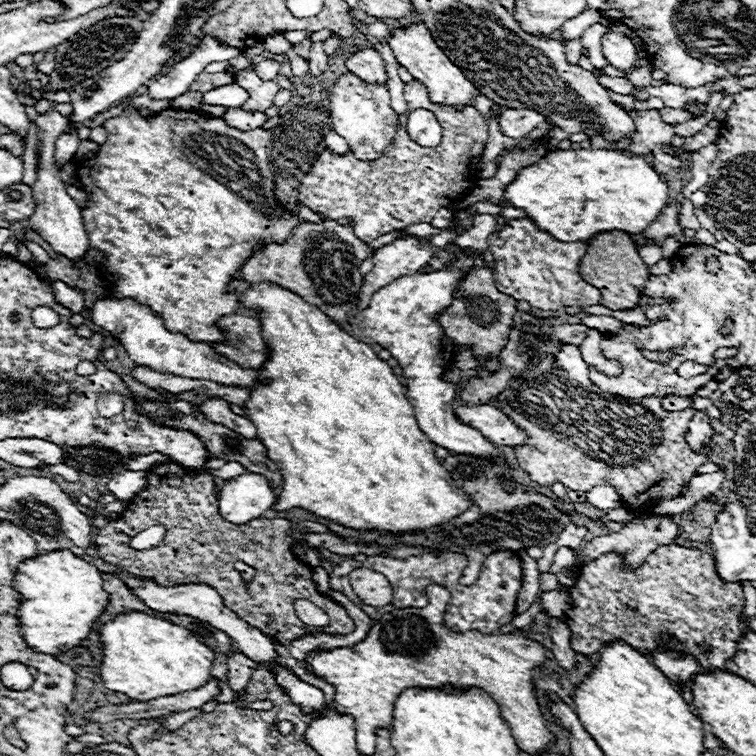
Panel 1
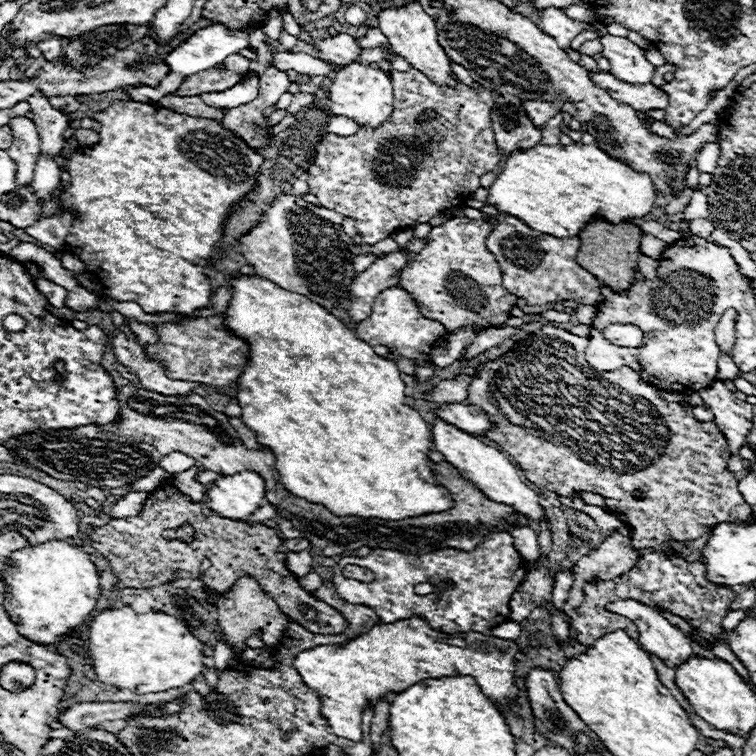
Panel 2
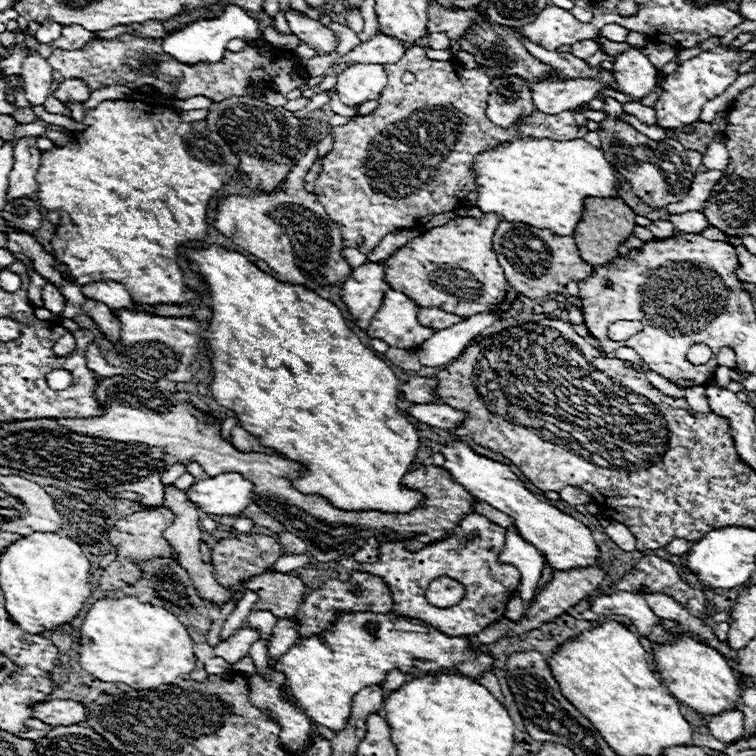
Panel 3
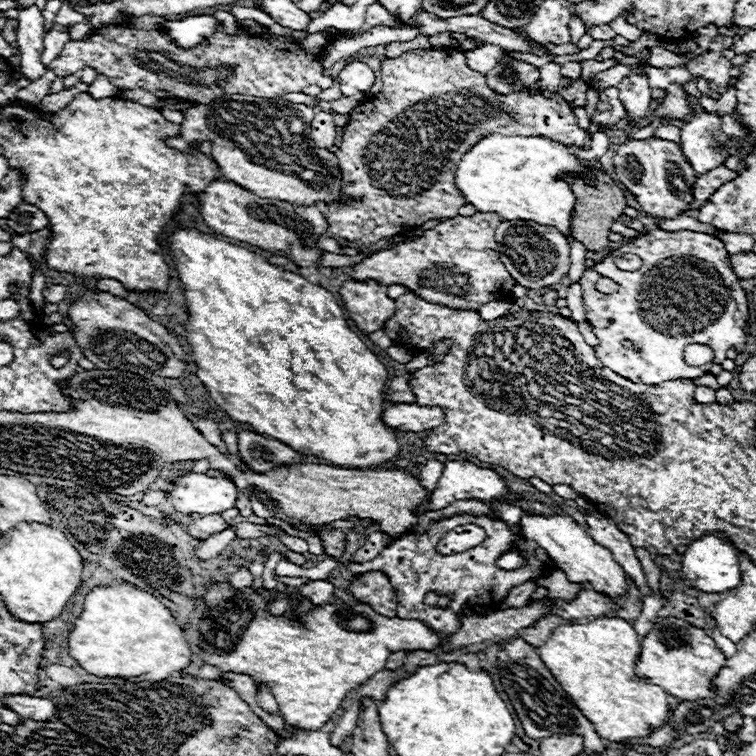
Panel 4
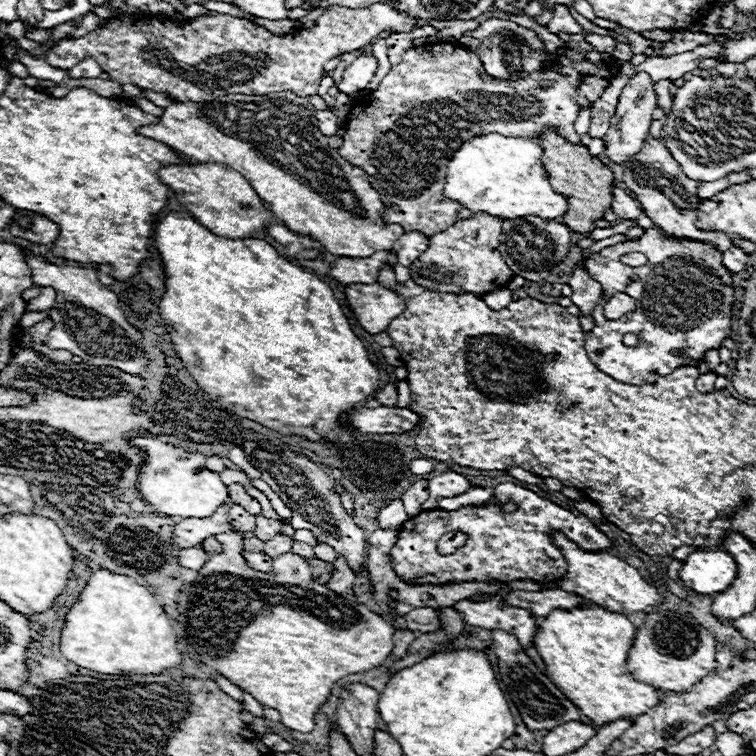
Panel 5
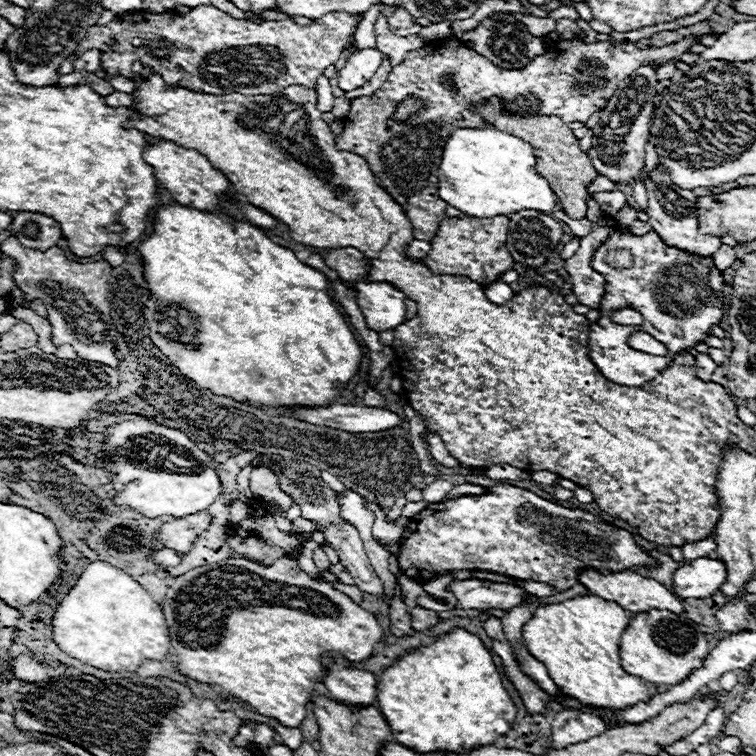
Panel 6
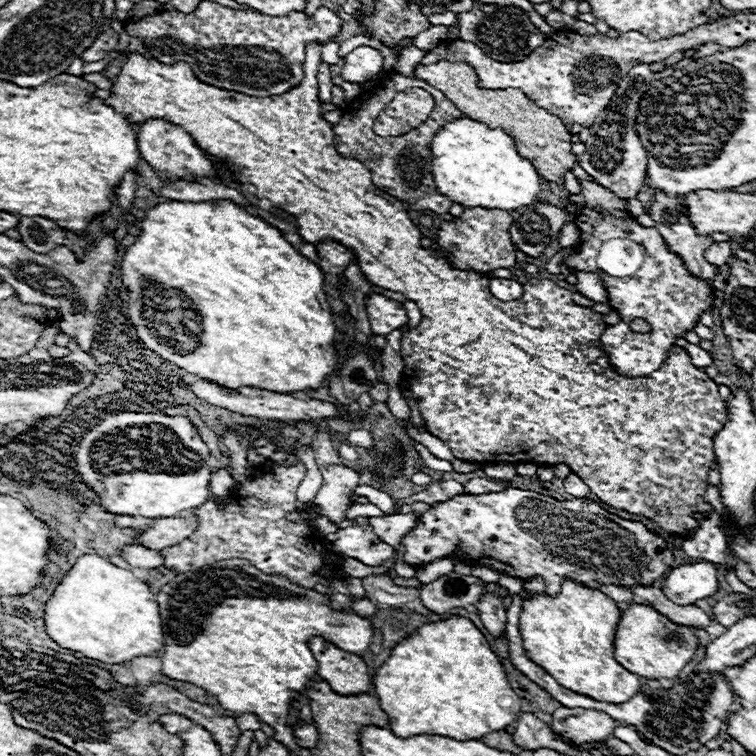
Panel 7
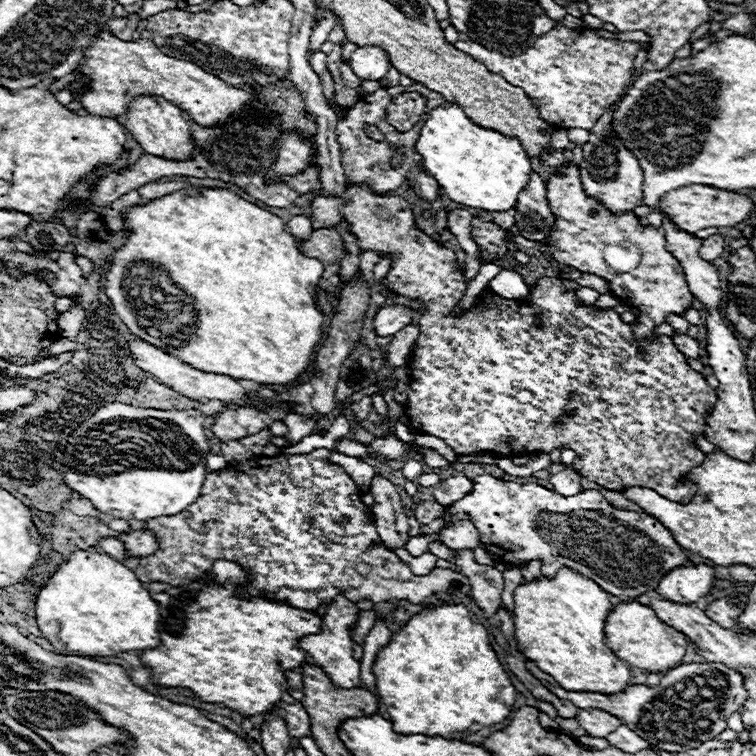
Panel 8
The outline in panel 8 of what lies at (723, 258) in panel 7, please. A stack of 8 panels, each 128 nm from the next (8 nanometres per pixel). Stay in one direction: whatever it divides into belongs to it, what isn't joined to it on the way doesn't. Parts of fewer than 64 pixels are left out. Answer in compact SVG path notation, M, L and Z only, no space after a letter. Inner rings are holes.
M714 234L714 236L708 236L702 240L702 246L698 250L700 258L706 260L706 262L712 262L716 260L720 254L724 252L724 238L720 234Z

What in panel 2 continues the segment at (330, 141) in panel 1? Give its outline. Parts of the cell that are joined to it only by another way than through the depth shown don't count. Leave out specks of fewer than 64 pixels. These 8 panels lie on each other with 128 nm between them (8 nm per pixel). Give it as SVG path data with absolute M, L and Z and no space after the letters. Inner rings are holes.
M332 116L328 126L326 126L326 130L334 132L338 136L344 136L344 134L348 136L348 134L354 134L358 130L358 124L354 120L350 120L350 118L344 118L344 116L342 118L340 116Z

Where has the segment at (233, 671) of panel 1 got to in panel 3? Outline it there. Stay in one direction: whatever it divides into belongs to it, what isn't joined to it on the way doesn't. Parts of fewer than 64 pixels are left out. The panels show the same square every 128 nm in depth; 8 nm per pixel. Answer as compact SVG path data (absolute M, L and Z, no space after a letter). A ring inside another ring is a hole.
M166 488L166 496L164 496L164 502L162 502L164 508L168 508L172 514L174 514L174 522L164 530L164 538L170 542L170 546L176 550L178 554L178 562L180 566L184 566L188 570L188 574L192 576L194 580L194 586L198 588L200 596L206 598L206 600L212 600L216 602L218 606L222 606L224 602L228 602L230 598L230 590L224 590L216 580L214 580L214 568L212 564L206 564L202 560L202 554L200 554L200 544L202 544L202 530L200 530L200 510L192 504L188 504L188 498L186 498L186 492L184 490L174 490L174 488ZM280 572L254 576L244 584L244 588L254 590L258 594L258 602L254 608L260 608L260 610L268 608L278 618L294 616L306 594L306 586L302 580Z

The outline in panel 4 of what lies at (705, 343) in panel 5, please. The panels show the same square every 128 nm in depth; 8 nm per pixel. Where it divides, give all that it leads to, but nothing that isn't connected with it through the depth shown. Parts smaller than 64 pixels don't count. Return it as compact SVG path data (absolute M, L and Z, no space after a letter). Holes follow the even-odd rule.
M654 228L654 230L650 230L648 234L644 234L644 236L640 236L640 238L634 238L632 242L626 242L626 244L622 244L620 248L608 252L606 258L602 258L598 264L586 268L584 274L582 274L582 278L580 278L580 284L582 284L582 288L584 288L586 320L596 328L594 334L598 336L600 342L600 345L594 348L595 356L606 368L610 368L610 370L616 372L618 376L628 378L628 380L632 380L632 382L638 382L638 384L640 384L640 382L642 382L642 384L660 384L660 382L664 382L664 380L676 380L676 378L698 378L698 376L702 376L704 372L710 370L710 364L720 364L720 362L726 358L726 350L728 350L728 348L734 346L738 352L742 352L744 346L746 346L746 330L744 330L744 326L746 326L746 320L748 320L748 298L746 298L746 292L744 292L742 286L740 286L740 278L736 278L736 274L732 272L732 266L728 264L728 252L726 252L724 244L722 244L718 238L710 236L710 234L690 232L690 230L666 232L666 230ZM626 252L634 252L634 254L638 254L638 256L644 260L644 264L642 264L640 270L626 272L626 270L616 268L616 262L614 262L614 260L616 260L618 256L626 254ZM600 278L610 278L610 280L614 280L614 282L620 286L618 292L614 292L614 294L602 294L602 292L598 292L598 290L594 288L594 284L596 284ZM622 340L632 340L634 346L632 346L632 348L624 348L624 346L622 346ZM688 344L706 344L706 346L710 346L712 352L714 352L714 360L712 360L710 364L698 366L698 368L688 366L688 364L684 362L684 358L682 358L682 352L684 352L684 348L686 348Z

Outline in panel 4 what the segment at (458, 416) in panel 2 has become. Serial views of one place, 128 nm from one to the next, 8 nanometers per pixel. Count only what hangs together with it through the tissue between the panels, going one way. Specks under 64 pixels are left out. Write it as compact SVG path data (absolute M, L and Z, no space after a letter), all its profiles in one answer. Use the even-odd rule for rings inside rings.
M392 404L382 412L382 422L388 428L400 428L402 432L422 432L442 424L444 412L440 408L416 404Z

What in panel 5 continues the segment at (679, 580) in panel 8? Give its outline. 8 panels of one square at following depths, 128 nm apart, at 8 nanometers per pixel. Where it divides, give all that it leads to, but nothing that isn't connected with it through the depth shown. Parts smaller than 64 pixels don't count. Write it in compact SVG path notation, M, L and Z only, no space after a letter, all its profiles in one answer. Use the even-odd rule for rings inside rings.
M716 550L716 552L694 552L684 560L684 566L678 574L684 588L712 596L726 590L732 580L736 578L736 562L730 554Z

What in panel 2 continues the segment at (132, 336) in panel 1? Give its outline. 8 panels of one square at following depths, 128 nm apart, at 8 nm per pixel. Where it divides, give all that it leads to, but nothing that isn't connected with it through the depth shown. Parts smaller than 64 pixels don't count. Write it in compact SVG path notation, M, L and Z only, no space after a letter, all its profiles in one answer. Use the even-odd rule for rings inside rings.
M130 320L130 328L132 328L132 332L134 332L134 338L136 338L138 344L142 344L142 346L158 340L156 332L154 332L148 324L142 324L142 322L136 322L136 320Z

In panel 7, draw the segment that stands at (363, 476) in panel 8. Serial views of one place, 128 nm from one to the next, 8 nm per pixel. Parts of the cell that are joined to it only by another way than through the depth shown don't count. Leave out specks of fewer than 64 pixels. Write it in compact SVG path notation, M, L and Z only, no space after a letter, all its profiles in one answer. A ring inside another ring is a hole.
M358 484L354 492L356 492L356 496L366 496L370 500L370 503L376 505L387 515L399 513L399 510L394 506L392 498L388 494L376 490L372 486Z

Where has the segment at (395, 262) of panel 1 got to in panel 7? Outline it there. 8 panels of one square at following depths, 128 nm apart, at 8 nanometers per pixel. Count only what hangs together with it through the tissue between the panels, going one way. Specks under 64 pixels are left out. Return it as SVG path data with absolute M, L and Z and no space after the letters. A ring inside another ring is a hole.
M368 294L368 316L370 316L370 328L374 336L386 336L392 330L402 328L408 322L406 310L402 302L390 300L382 294Z

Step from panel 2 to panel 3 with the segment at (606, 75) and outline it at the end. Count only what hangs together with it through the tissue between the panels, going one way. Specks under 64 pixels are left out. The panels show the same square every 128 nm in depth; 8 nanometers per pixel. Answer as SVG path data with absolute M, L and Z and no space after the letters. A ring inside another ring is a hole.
M526 36L522 38L522 44L526 46L526 50L536 56L540 62L552 66L556 72L568 76L568 78L576 78L576 76L594 76L596 72L600 72L602 68L596 66L596 68L588 68L584 60L568 54L568 52L550 52L550 50L544 50L540 48L538 44L530 42Z

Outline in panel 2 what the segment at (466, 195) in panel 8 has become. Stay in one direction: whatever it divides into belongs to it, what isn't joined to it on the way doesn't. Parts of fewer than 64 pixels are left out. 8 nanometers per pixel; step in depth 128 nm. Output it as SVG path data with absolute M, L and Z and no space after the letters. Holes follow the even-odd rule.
M574 142L570 146L536 144L528 150L514 150L500 166L496 180L488 188L488 206L520 218L532 230L572 238L594 218L606 216L610 222L638 220L654 204L656 188L648 174L638 174L626 164L610 158L596 144Z

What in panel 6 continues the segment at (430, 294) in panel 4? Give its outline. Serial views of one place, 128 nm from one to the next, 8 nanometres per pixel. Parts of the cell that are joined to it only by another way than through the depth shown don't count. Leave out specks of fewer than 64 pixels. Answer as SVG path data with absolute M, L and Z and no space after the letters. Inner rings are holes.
M464 214L462 218L444 218L440 222L438 234L430 240L432 250L422 260L436 274L452 274L452 276L470 276L478 284L492 284L512 268L514 260L506 248L508 234L508 216L492 216L492 218L476 218ZM334 248L324 254L324 264L338 272L344 282L358 282L366 276L370 262L356 248Z

